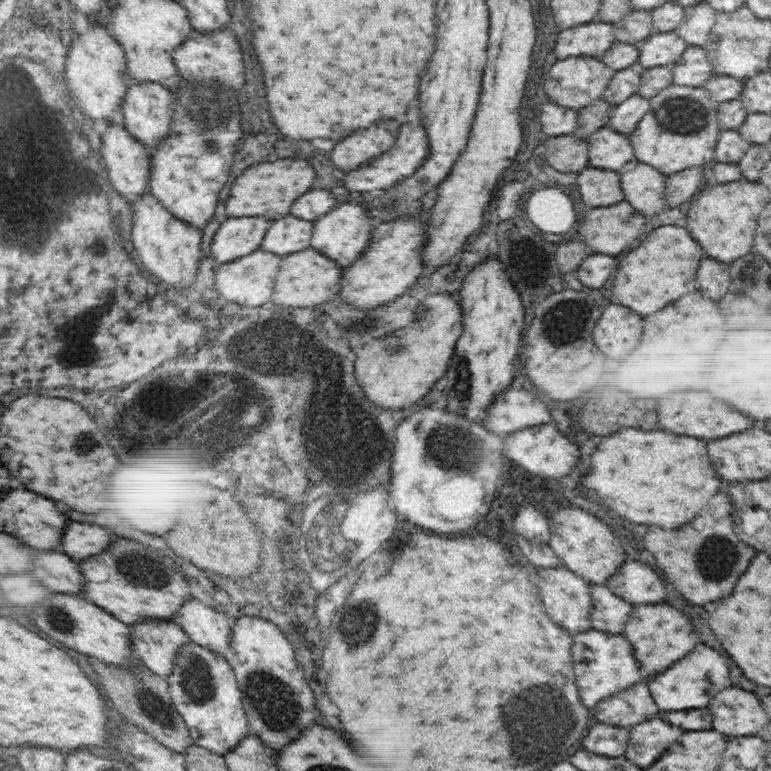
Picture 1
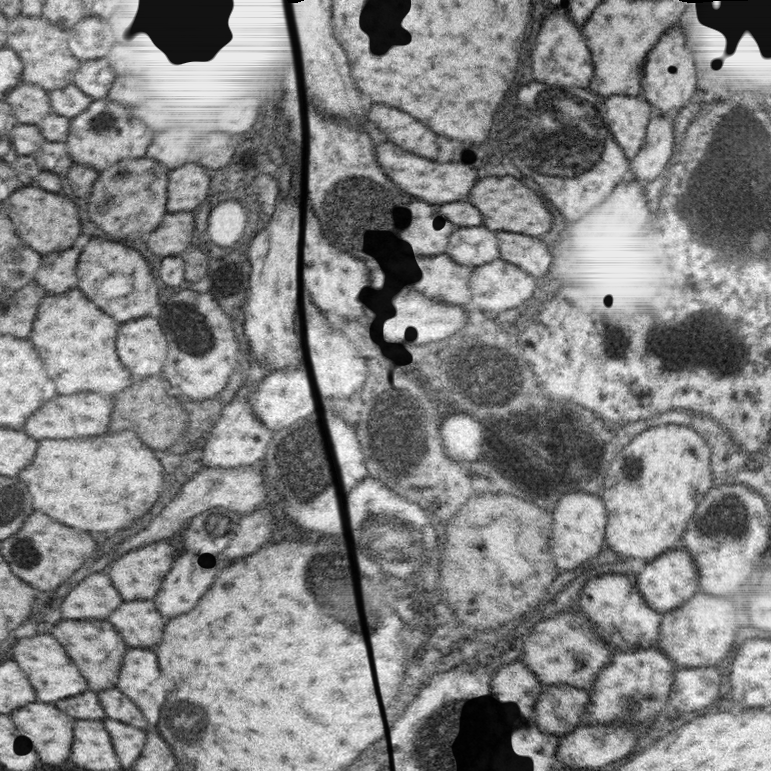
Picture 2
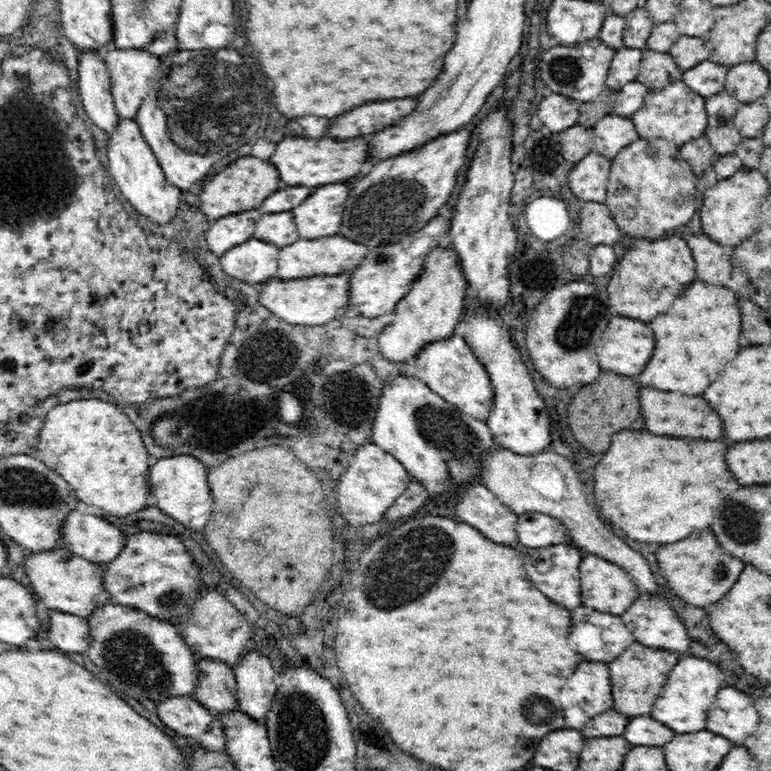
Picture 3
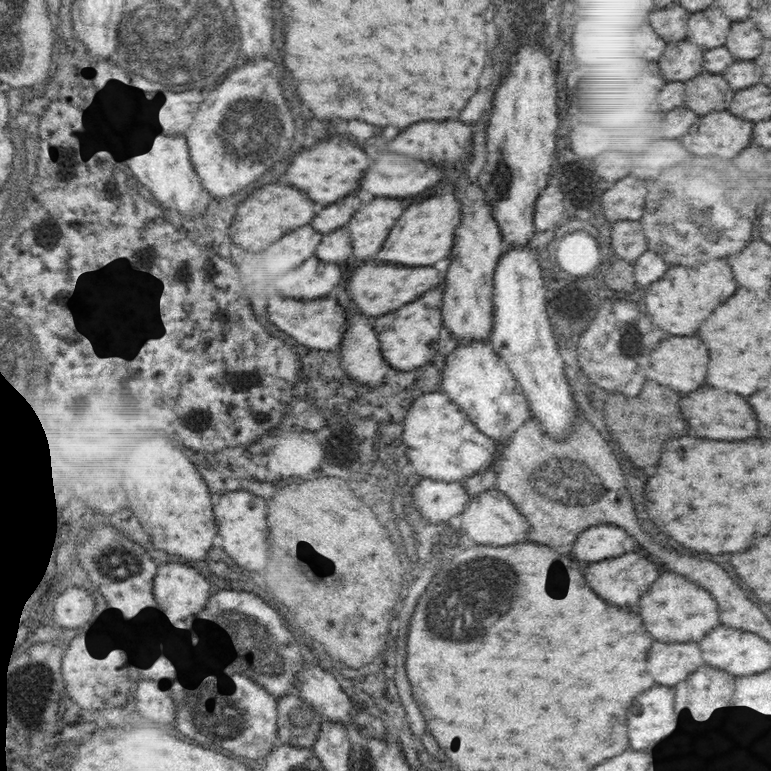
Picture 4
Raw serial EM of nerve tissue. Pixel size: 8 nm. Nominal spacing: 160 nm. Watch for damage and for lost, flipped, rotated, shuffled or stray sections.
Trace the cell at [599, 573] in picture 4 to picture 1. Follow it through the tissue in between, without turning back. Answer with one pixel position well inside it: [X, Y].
[566, 595]

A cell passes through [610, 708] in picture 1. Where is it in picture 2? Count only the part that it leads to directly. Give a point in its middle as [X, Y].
[118, 706]

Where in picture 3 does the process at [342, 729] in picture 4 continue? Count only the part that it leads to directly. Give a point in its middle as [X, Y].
[256, 680]

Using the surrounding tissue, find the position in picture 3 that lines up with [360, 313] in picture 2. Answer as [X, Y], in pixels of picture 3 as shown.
[371, 297]

